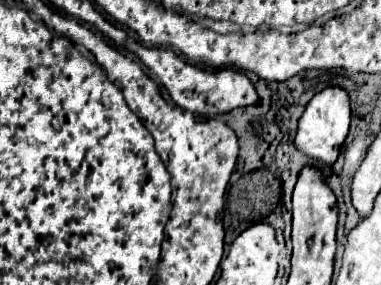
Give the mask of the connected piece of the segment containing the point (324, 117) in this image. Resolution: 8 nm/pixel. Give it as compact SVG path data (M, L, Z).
M326 88L320 94L316 94L300 122L298 122L298 132L294 138L294 146L308 158L320 158L324 164L332 166L340 154L340 148L348 136L348 126L350 126L350 104L348 104L348 94L342 88Z

